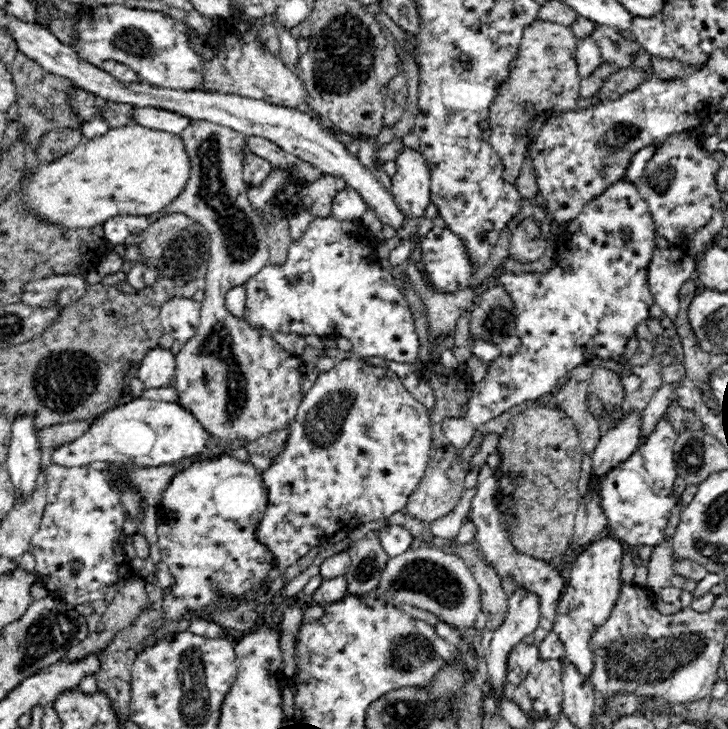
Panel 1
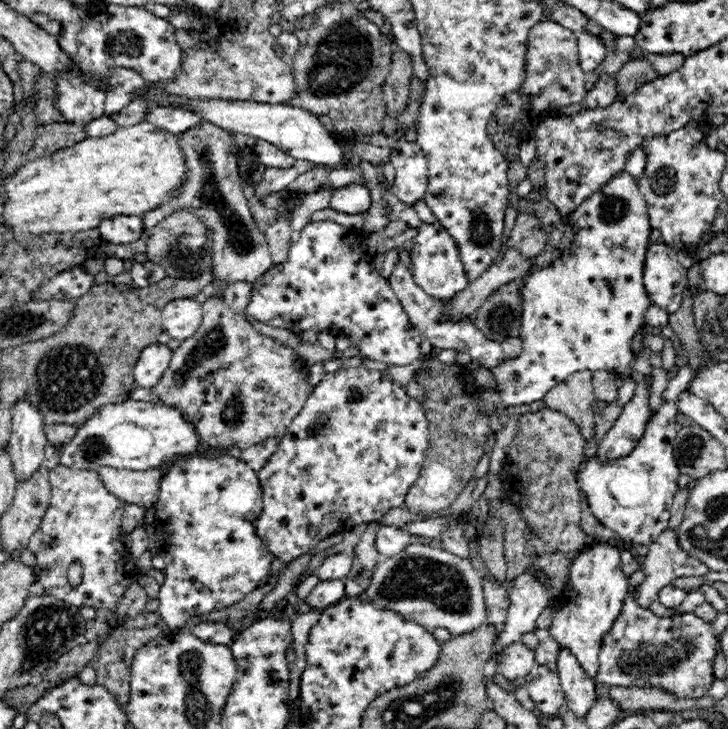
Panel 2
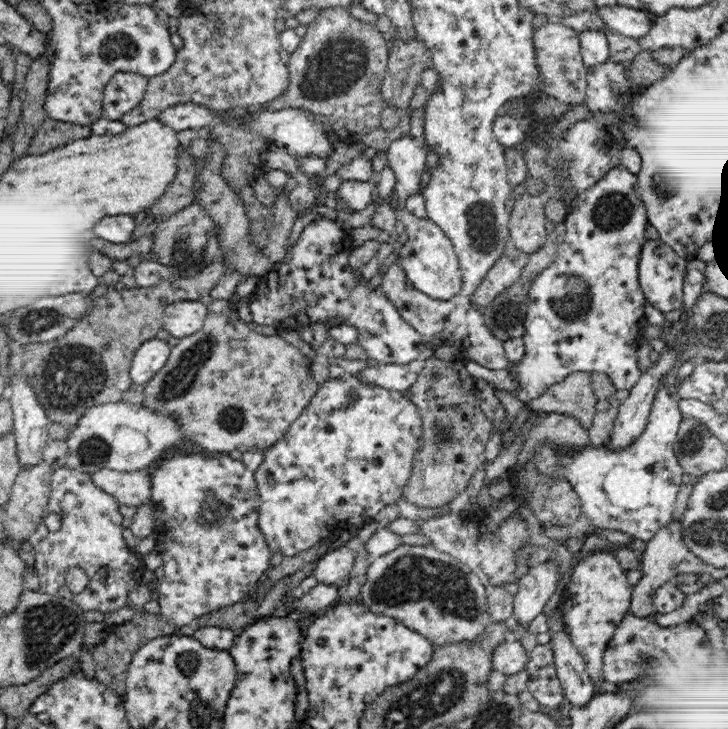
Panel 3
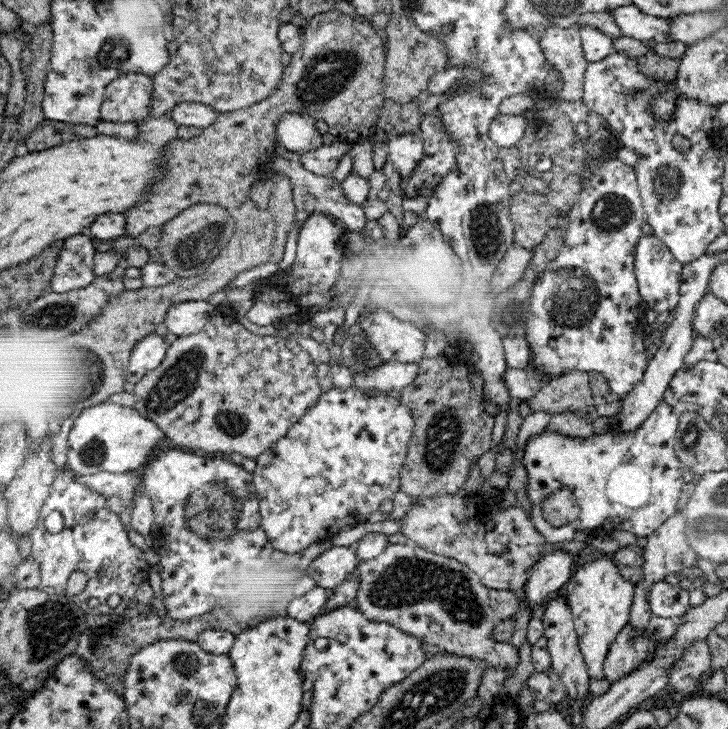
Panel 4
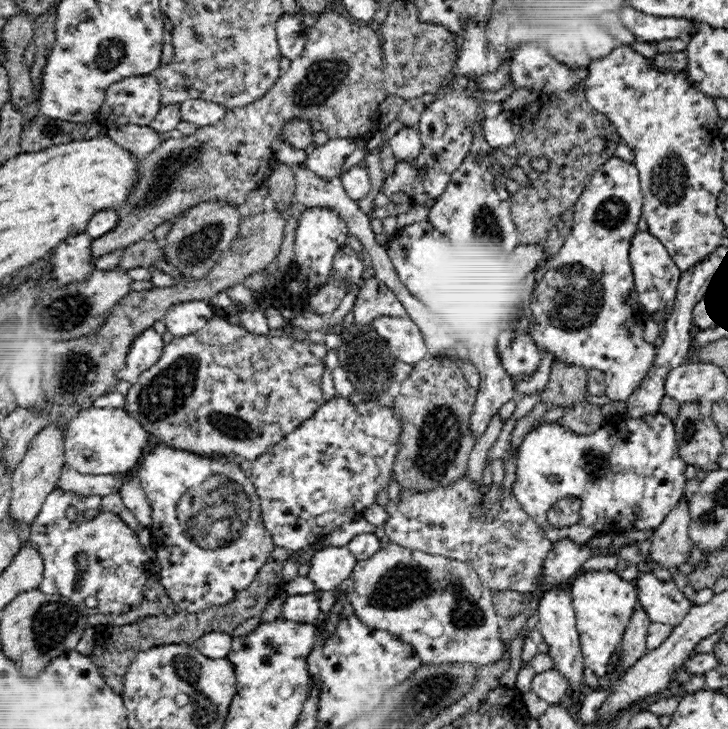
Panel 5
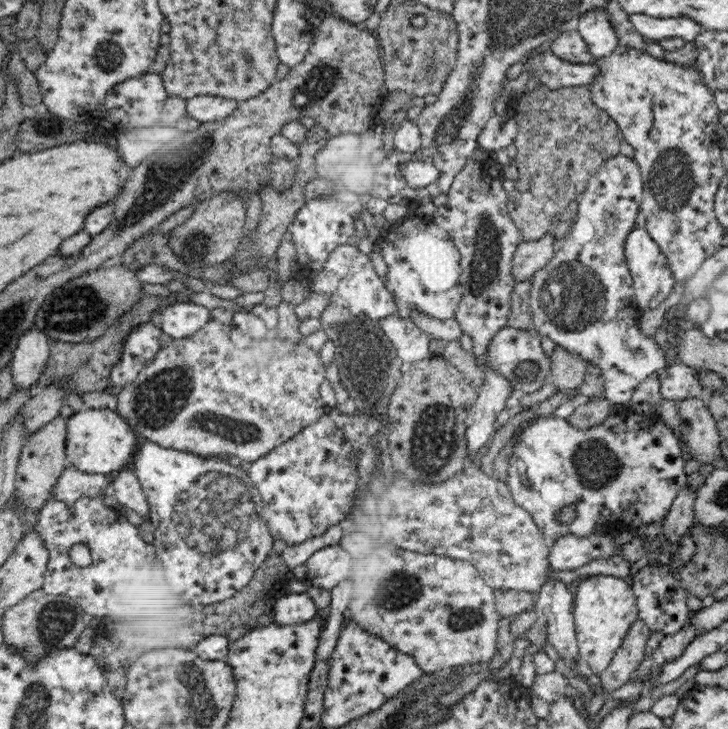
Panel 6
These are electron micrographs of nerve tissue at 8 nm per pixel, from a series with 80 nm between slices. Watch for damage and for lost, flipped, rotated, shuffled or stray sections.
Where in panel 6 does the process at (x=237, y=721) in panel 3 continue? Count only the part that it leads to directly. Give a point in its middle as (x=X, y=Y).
(x=271, y=666)

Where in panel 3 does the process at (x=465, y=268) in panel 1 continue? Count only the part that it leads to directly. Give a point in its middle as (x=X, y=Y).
(x=429, y=260)

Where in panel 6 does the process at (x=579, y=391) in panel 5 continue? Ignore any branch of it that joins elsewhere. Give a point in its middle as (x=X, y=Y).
(x=567, y=371)

